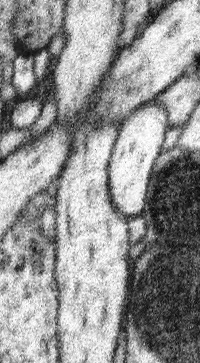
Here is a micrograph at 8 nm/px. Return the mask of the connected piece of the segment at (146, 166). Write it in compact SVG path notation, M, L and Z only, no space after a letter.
M157 99L136 110L121 124L109 165L109 188L113 204L128 218L140 216L146 208L153 169L163 153L162 146L165 145L166 134L170 128L168 110Z

